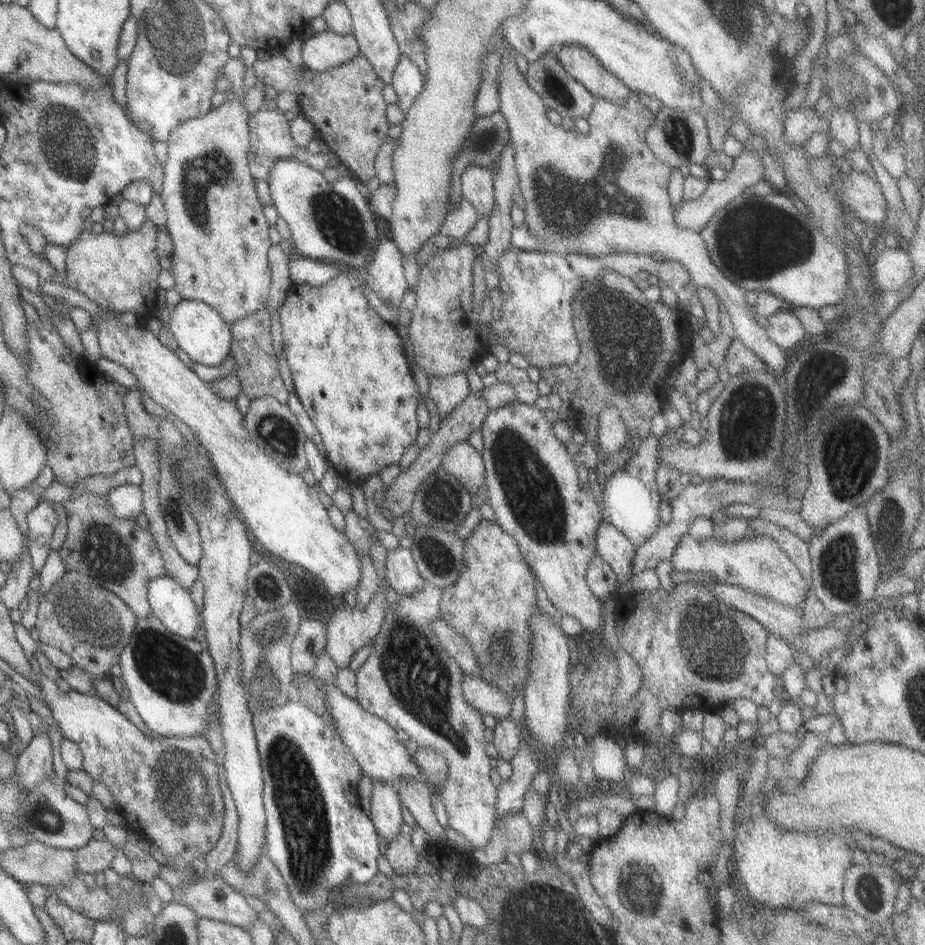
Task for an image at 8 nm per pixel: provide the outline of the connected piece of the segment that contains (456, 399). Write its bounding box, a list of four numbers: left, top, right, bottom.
[428,372,470,421]

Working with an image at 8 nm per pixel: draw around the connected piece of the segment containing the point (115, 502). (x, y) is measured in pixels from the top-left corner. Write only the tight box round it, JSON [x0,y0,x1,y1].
[104,485,142,521]

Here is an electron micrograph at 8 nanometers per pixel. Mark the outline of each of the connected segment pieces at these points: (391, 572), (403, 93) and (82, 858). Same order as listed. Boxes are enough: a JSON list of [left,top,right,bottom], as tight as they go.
[[385,545,424,596],[391,55,424,110],[73,838,118,874]]

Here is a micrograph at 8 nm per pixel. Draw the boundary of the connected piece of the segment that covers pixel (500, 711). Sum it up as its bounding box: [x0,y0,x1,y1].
[461,674,512,719]

